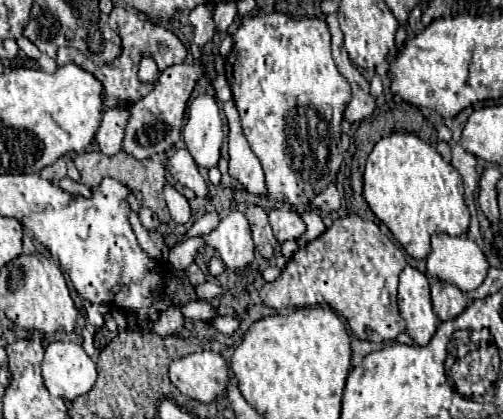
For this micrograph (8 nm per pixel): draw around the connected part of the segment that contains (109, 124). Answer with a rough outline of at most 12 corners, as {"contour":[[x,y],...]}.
{"contour":[[111,108],[103,114],[95,138],[101,154],[121,150],[129,112]]}

